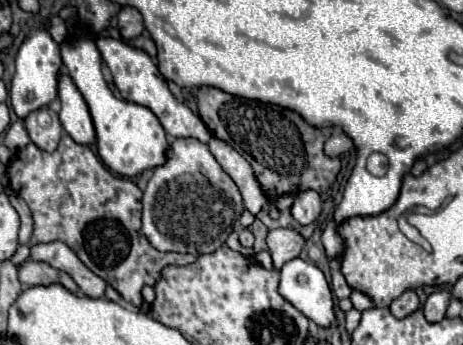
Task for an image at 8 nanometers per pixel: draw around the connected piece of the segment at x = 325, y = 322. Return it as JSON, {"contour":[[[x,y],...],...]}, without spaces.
{"contour":[[[295,257],[281,267],[279,295],[319,327],[329,327],[335,321],[333,295],[323,273],[301,257]]]}

